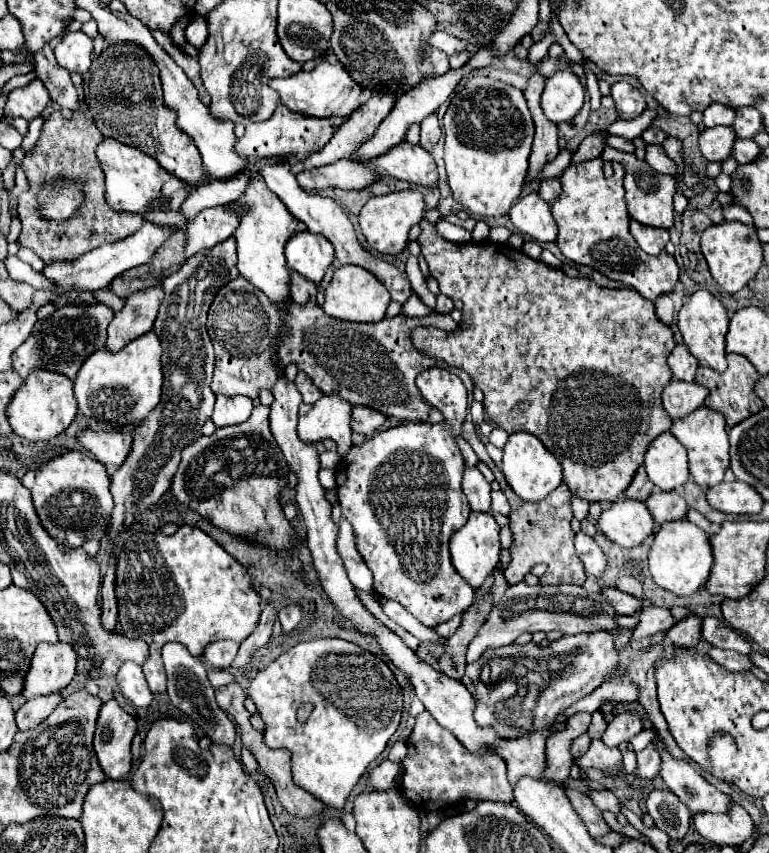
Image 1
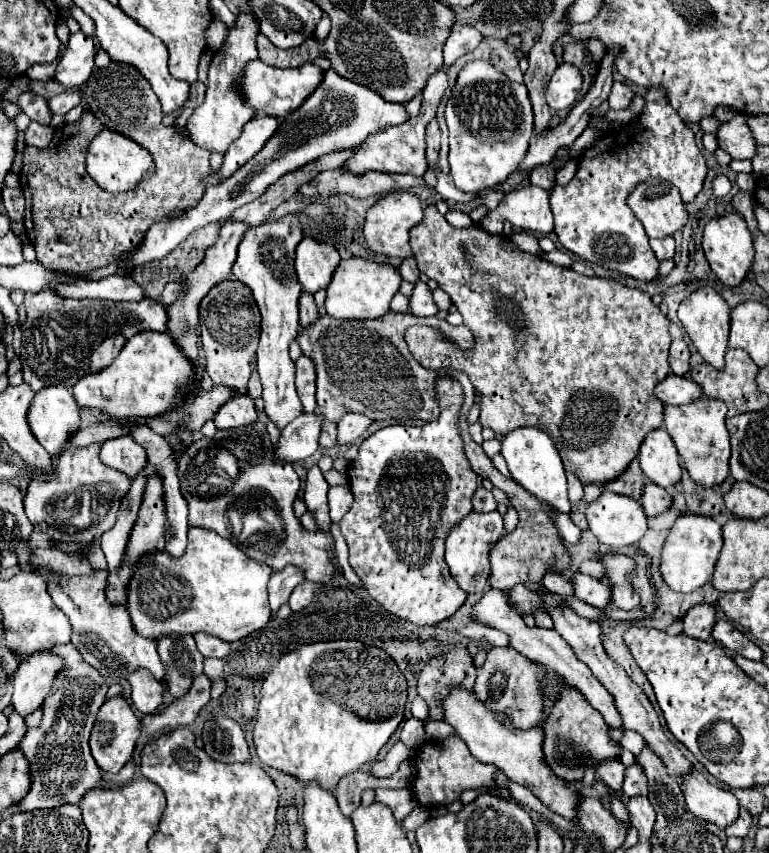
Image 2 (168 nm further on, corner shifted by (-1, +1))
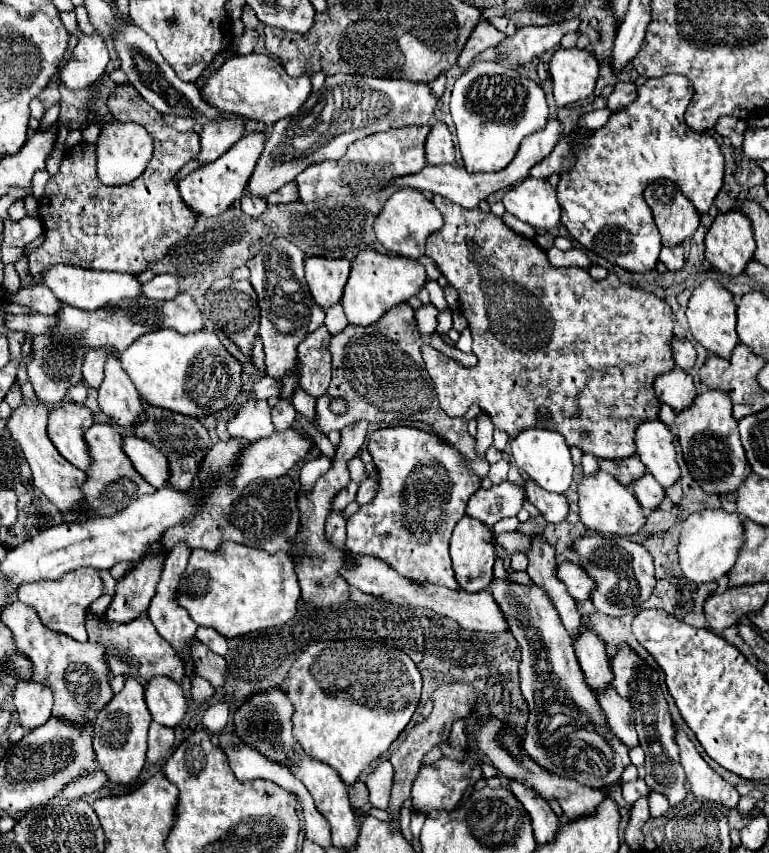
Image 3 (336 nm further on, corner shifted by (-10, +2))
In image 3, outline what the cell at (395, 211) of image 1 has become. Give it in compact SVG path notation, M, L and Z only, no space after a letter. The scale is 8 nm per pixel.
M409 187L395 191L387 199L383 211L377 215L375 221L375 233L377 239L383 243L383 247L395 255L403 255L411 259L417 259L425 253L427 237L441 227L443 227L443 215L437 211L437 207L429 199L425 199L421 191Z

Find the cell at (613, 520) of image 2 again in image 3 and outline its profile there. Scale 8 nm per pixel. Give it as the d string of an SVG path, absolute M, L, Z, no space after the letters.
M597 469L591 475L583 475L577 487L579 495L579 521L593 531L607 533L607 535L633 535L645 525L645 515L633 497L633 493L621 485L613 475Z

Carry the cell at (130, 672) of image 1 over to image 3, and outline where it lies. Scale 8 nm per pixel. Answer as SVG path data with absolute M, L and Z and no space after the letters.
M167 677L151 679L145 689L145 699L153 721L167 727L181 725L189 709L189 699L185 697L181 685Z

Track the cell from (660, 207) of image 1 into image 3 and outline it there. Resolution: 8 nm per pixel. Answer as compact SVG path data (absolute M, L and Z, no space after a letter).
M657 179L645 189L645 201L653 211L655 225L665 247L681 245L699 227L699 213L669 179Z

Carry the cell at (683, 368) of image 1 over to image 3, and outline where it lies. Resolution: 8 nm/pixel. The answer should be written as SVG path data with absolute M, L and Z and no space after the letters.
M673 337L671 341L671 351L673 351L673 359L677 363L677 367L681 367L683 371L689 371L695 365L697 353L691 345L689 339L681 339L681 337Z

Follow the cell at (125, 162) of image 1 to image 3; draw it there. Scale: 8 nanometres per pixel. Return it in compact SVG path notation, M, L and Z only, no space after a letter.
M109 121L101 127L101 135L97 139L97 175L105 185L125 185L137 179L153 153L153 139L145 127L135 123Z

